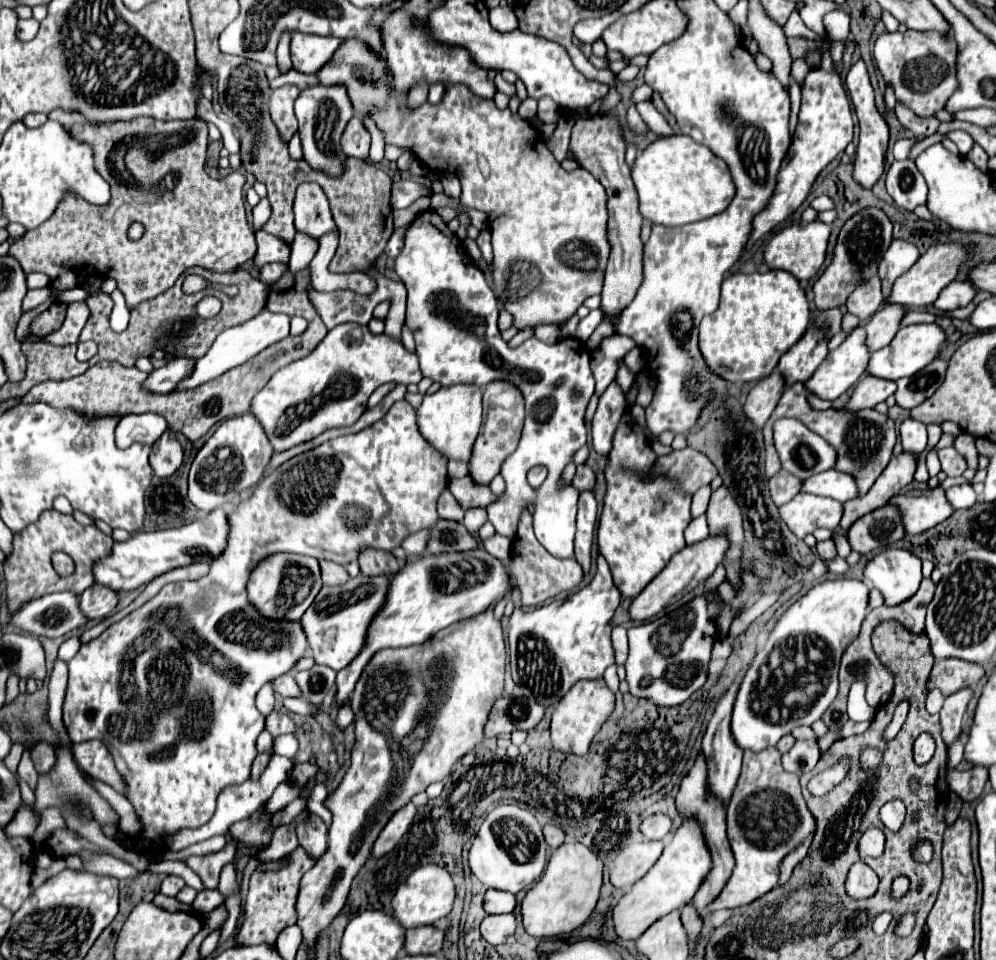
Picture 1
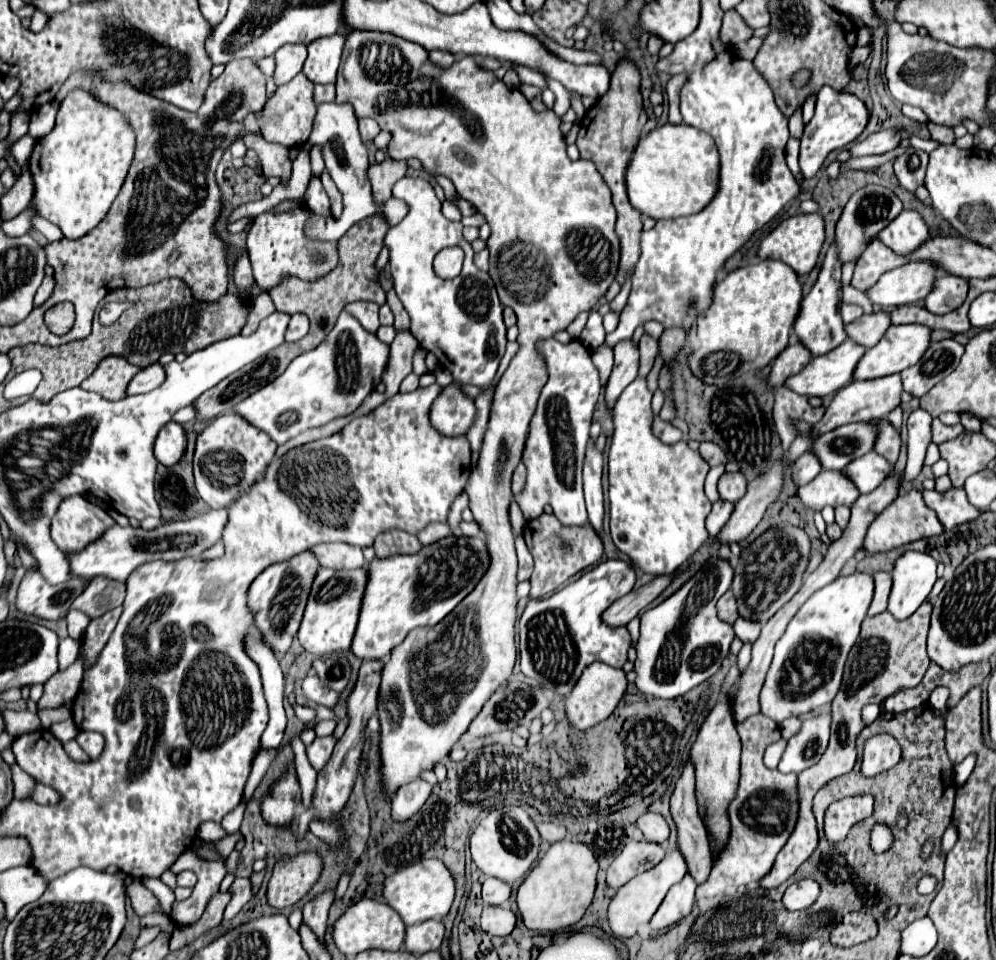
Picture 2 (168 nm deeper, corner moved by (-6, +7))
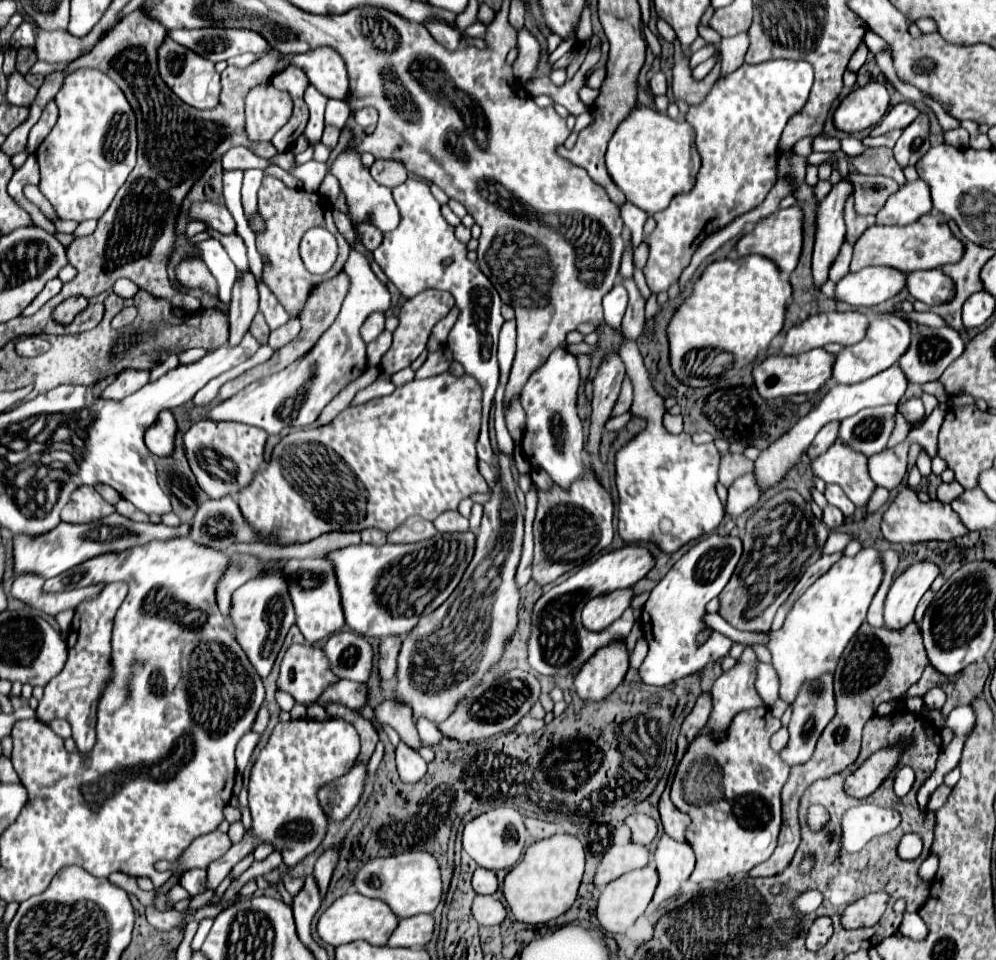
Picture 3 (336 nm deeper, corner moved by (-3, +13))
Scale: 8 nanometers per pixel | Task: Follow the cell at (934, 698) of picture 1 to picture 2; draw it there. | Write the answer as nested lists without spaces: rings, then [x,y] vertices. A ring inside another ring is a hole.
[[[939,686],[931,692],[931,698],[929,698],[929,704],[931,708],[935,710],[945,710],[947,708],[947,698],[949,698],[949,690],[945,686]]]

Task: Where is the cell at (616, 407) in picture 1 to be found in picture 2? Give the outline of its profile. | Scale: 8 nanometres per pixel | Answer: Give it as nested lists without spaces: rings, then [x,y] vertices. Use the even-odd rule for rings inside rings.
[[[633,340],[615,344],[615,366],[607,384],[607,406],[613,408],[619,394],[637,378],[639,372],[639,346]]]

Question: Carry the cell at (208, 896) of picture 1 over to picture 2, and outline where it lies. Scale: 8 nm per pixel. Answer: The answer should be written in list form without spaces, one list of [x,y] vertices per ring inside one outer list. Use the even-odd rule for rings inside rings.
[[[239,878],[235,880],[235,886],[233,886],[233,900],[227,904],[227,910],[225,910],[225,920],[231,920],[249,900],[253,898],[253,890],[251,890],[251,882],[247,878]]]

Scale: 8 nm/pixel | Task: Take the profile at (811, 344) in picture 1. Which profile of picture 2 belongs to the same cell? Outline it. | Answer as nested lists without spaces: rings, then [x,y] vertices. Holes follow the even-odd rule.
[[[833,242],[825,260],[823,260],[819,278],[813,284],[811,292],[803,298],[801,310],[795,320],[795,332],[797,332],[799,340],[811,350],[813,356],[821,356],[821,354],[831,352],[847,338],[845,330],[843,330],[843,320],[839,314],[839,304],[841,304],[841,260],[839,260],[837,246]]]

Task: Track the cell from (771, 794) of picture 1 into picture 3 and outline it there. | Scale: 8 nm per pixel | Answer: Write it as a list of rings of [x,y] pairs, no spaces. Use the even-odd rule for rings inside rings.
[[[762,706],[756,710],[744,710],[736,714],[728,736],[724,742],[714,744],[708,738],[708,728],[704,728],[698,738],[690,744],[688,752],[684,754],[672,784],[672,802],[692,818],[692,824],[686,832],[686,840],[696,854],[696,868],[690,876],[692,882],[704,880],[722,880],[728,876],[736,876],[740,872],[750,872],[754,866],[766,862],[778,842],[778,832],[782,824],[782,806],[780,806],[780,792],[784,782],[788,780],[790,768],[780,762],[780,756],[770,750],[768,740],[780,728],[780,720],[772,716],[770,708]],[[706,778],[712,780],[712,786],[706,786]],[[714,788],[722,790],[722,796],[714,800]]]

